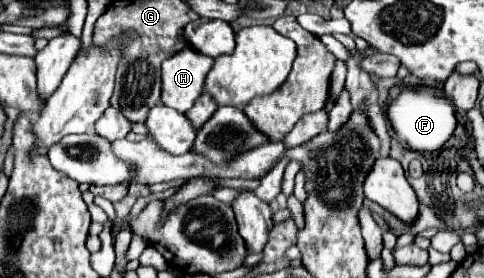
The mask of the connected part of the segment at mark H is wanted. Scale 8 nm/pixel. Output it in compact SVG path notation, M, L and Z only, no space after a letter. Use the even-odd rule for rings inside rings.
M191 46L167 58L161 66L161 102L185 114L205 90L205 76L213 68L213 62L213 58L199 54Z

